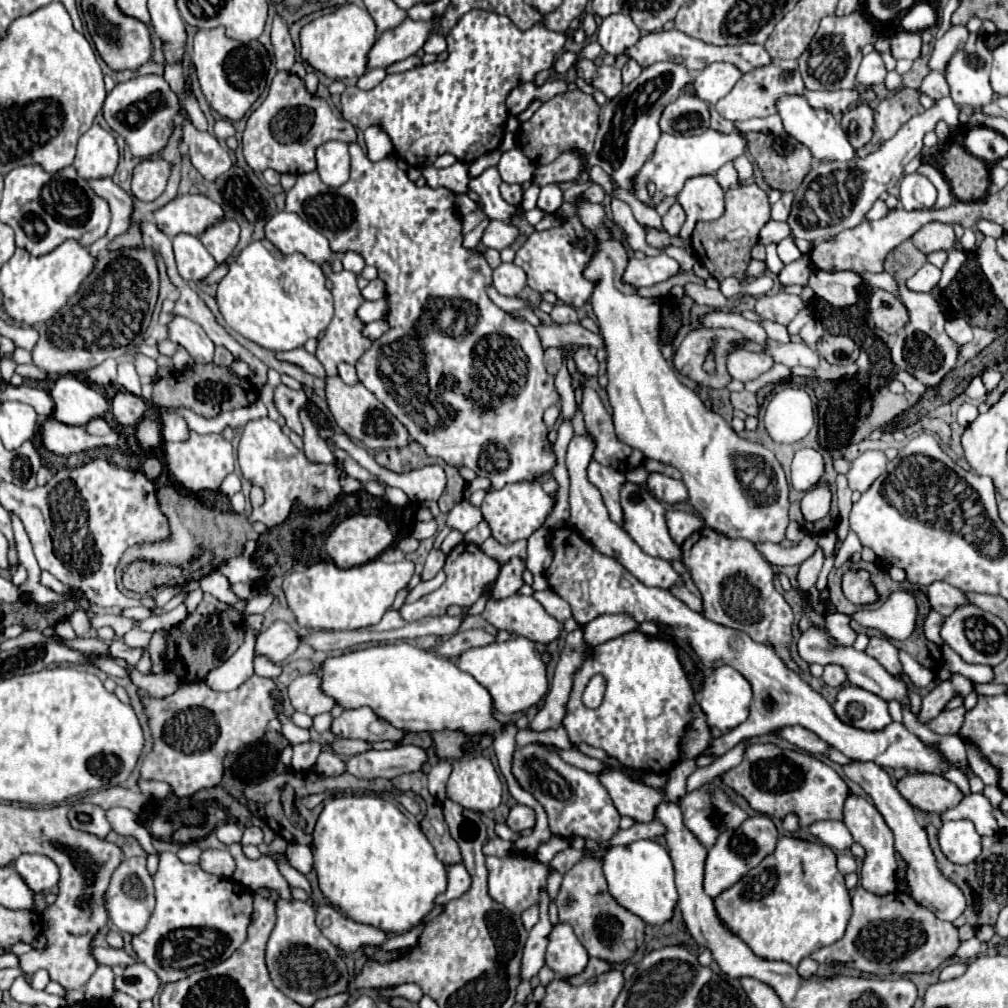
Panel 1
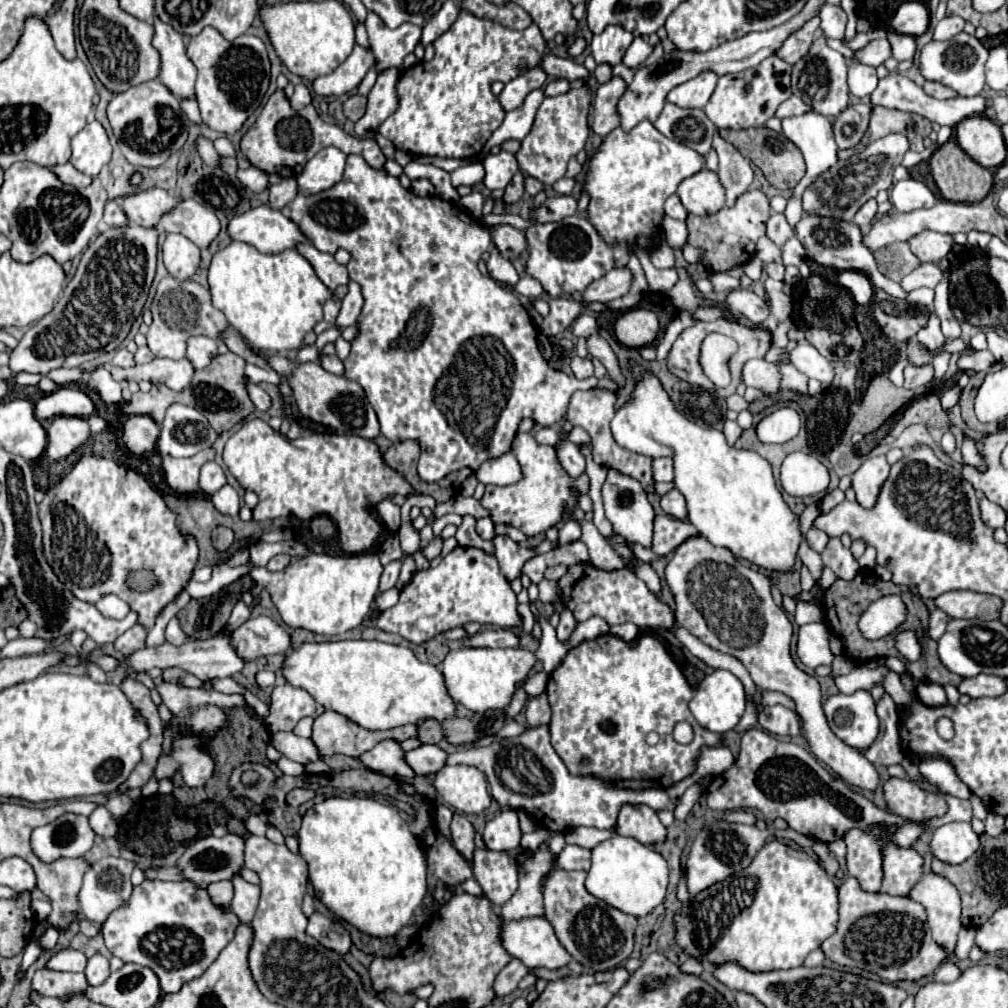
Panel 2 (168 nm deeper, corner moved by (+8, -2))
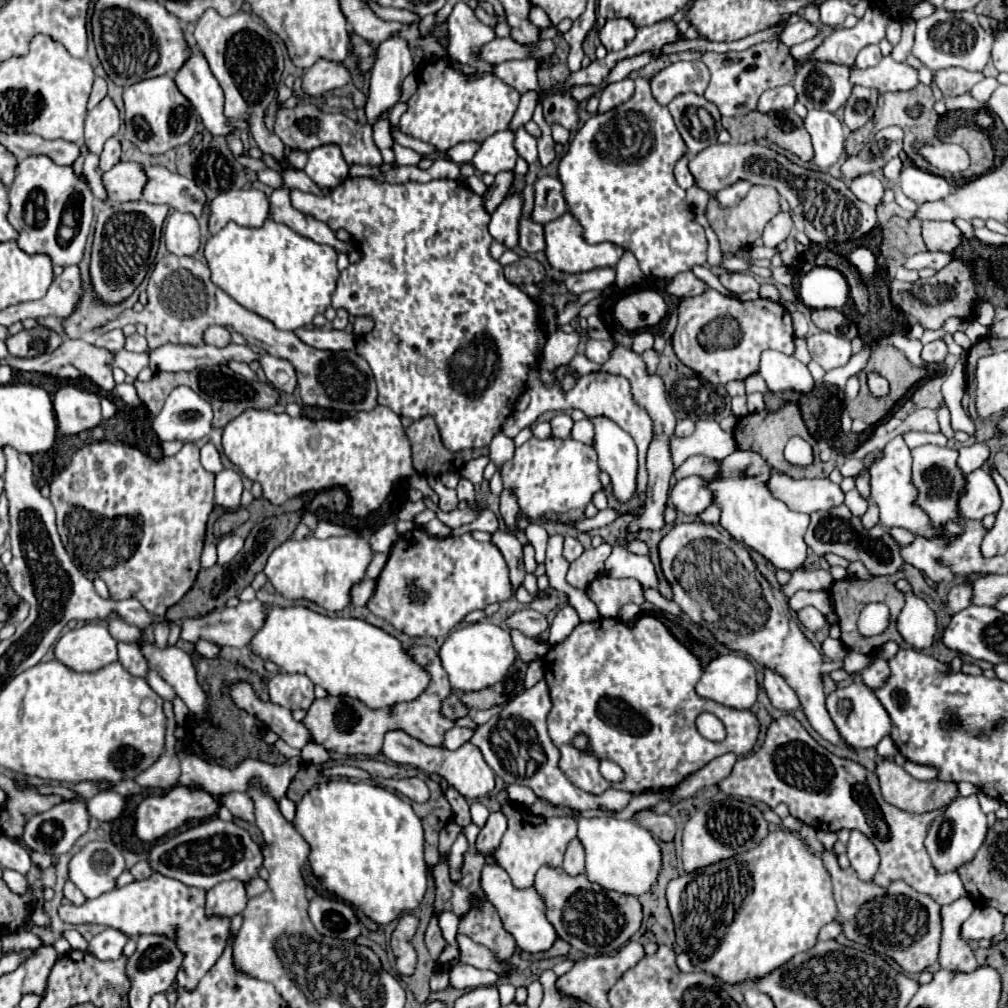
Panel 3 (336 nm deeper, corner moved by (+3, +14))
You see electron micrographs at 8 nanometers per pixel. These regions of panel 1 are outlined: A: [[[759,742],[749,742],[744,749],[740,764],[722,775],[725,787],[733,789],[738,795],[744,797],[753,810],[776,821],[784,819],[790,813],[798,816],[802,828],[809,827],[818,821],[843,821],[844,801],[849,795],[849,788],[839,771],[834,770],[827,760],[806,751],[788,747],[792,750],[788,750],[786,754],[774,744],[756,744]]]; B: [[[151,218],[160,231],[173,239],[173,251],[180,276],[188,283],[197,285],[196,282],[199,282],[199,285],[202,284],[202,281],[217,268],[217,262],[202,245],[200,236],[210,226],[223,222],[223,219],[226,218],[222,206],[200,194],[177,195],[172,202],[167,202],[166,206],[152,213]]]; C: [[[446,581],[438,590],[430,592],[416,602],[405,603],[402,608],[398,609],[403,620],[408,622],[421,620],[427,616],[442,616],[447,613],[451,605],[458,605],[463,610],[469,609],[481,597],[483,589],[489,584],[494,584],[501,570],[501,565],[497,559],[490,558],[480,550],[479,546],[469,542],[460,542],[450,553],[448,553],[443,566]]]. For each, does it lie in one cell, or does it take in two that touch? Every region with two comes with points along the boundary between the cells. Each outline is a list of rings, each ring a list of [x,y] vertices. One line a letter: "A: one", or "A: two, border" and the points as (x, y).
A: one
B: two, border (199, 237), (181, 232), (172, 238)
C: one

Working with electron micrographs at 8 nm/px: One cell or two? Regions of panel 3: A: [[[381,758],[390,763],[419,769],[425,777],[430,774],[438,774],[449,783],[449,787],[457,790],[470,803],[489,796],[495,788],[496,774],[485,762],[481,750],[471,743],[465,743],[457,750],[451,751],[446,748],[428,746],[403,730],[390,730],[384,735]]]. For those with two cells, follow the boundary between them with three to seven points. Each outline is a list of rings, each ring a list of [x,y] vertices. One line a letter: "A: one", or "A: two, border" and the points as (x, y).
A: one

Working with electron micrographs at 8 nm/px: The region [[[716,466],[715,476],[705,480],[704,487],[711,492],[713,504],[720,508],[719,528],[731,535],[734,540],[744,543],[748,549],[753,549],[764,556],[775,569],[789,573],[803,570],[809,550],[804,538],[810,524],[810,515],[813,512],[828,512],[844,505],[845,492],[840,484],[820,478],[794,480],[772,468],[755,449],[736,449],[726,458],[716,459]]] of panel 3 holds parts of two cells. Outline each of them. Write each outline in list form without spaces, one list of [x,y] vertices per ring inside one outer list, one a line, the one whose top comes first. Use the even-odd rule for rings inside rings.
[[[736,449],[726,458],[716,459],[717,472],[704,481],[711,492],[713,504],[720,508],[719,528],[734,540],[744,543],[764,556],[775,569],[803,570],[808,555],[805,534],[810,524],[810,515],[794,512],[787,504],[774,496],[768,488],[772,466],[755,449]]]
[[[772,468],[768,488],[790,510],[811,515],[813,512],[828,512],[844,505],[845,492],[839,485],[830,479],[794,480]]]

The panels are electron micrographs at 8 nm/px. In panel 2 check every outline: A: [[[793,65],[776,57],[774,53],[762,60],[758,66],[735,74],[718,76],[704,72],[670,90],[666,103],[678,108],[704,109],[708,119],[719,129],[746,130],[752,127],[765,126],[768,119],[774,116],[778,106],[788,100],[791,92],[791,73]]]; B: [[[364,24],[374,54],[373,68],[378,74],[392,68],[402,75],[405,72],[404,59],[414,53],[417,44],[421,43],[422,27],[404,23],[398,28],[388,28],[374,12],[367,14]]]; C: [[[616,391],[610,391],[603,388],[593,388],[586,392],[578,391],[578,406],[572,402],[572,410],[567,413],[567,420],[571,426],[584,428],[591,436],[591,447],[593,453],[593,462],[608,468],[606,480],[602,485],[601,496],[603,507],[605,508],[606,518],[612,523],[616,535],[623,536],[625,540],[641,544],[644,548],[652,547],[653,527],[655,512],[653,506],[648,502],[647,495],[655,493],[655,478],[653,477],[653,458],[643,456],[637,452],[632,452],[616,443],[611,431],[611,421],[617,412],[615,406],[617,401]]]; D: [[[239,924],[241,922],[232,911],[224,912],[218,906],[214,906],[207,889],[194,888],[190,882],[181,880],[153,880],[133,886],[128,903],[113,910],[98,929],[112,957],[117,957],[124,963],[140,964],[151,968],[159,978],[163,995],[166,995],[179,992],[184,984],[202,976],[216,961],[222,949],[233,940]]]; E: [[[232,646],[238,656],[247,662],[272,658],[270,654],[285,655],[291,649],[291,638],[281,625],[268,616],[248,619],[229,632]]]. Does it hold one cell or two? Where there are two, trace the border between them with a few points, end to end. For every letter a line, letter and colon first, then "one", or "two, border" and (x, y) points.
A: two, border (719, 76), (712, 92), (704, 108)
B: one
C: two, border (608, 468), (613, 467), (621, 473), (633, 477), (640, 484), (646, 495)
D: one
E: one

